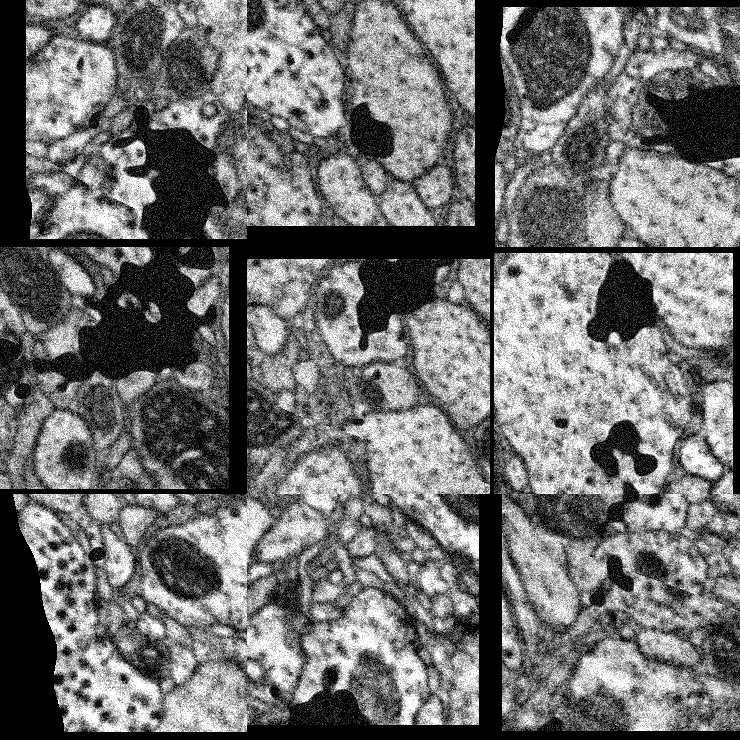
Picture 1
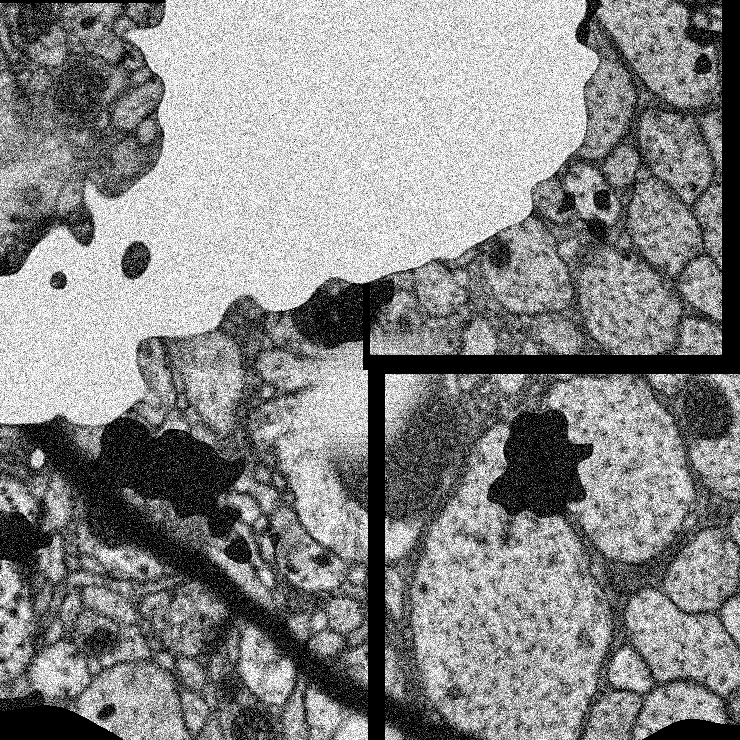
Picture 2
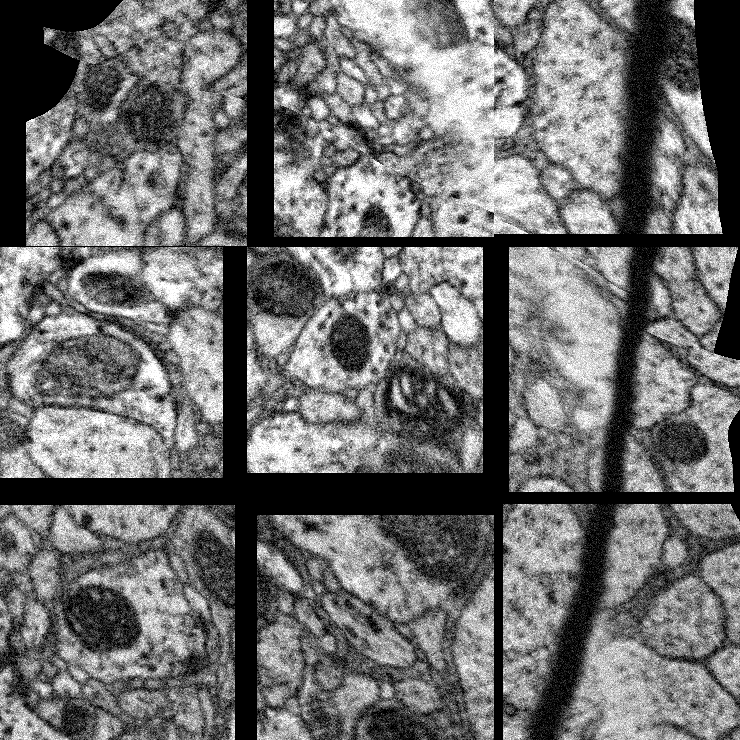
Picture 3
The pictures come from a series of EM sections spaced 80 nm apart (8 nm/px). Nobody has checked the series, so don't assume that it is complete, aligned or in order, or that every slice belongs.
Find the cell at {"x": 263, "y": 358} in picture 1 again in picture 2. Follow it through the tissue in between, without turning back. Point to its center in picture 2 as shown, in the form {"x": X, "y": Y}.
{"x": 440, "y": 337}

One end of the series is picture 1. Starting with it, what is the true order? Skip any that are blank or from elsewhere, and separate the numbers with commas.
1, 3, 2

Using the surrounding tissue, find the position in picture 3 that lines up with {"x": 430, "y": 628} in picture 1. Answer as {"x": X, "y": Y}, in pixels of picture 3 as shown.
{"x": 391, "y": 154}

